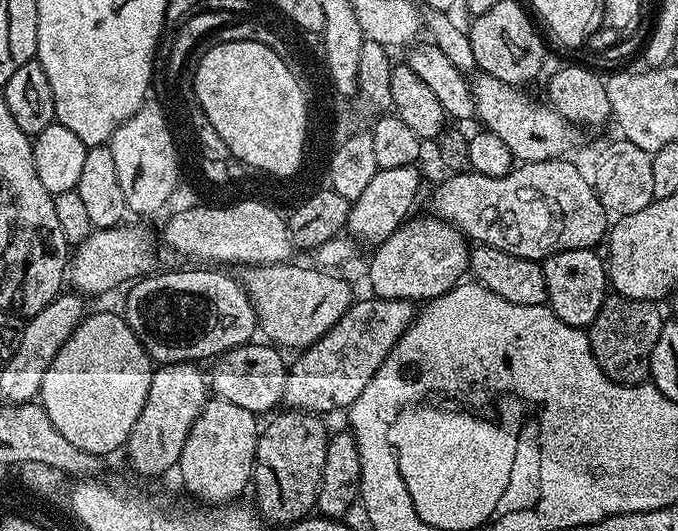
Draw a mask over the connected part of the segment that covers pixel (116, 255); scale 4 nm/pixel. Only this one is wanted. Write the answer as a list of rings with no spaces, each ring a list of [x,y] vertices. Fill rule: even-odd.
[[[130,224],[95,229],[81,244],[75,245],[70,256],[70,284],[72,280],[77,293],[88,298],[100,296],[103,292],[114,291],[119,284],[127,285],[149,275],[157,267],[156,244],[152,241],[151,230],[131,228]]]

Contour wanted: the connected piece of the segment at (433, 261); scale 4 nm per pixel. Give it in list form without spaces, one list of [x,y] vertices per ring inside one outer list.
[[[416,214],[405,220],[390,238],[375,245],[373,252],[368,280],[372,283],[371,295],[382,300],[427,302],[455,288],[469,271],[469,241],[453,224],[431,214]]]

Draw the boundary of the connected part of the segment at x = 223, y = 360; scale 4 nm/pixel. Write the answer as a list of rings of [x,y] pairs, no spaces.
[[[249,342],[231,348],[215,357],[210,371],[210,388],[219,399],[226,402],[234,402],[234,406],[242,406],[242,410],[250,410],[257,414],[271,413],[275,404],[281,403],[284,395],[284,383],[286,382],[286,360],[271,343],[256,344]]]

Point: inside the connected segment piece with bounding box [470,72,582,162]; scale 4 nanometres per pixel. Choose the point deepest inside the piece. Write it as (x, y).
(532, 131)

